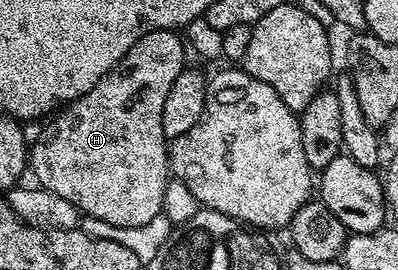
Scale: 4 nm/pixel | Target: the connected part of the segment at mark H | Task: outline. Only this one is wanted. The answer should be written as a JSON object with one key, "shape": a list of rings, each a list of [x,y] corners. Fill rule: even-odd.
{"shape":[[[154,30],[138,38],[118,66],[114,66],[94,90],[82,94],[59,115],[49,119],[41,127],[40,137],[31,141],[30,172],[36,175],[35,183],[58,194],[58,198],[66,198],[77,212],[110,222],[110,226],[142,226],[150,222],[150,218],[161,215],[162,198],[170,179],[169,145],[162,130],[162,108],[175,78],[186,68],[184,52],[186,54],[185,41],[172,30]]]}

